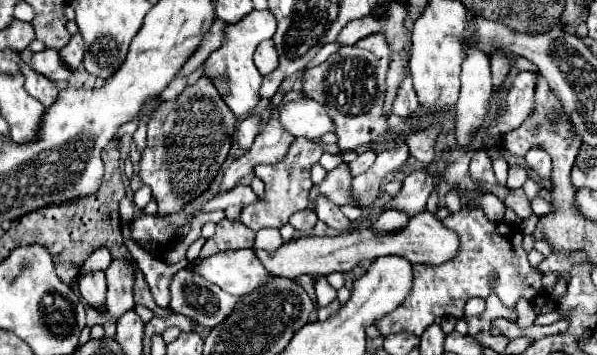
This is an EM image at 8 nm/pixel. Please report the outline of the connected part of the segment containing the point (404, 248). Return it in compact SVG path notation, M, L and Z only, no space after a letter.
M423 210L415 214L415 218L409 218L407 226L403 230L397 230L395 234L375 234L369 228L353 230L353 232L343 232L337 236L299 236L293 238L291 242L281 244L277 250L267 252L267 250L255 250L255 256L263 262L263 266L269 270L273 276L287 276L287 278L297 278L303 274L329 274L329 272L347 272L353 270L361 260L369 258L375 260L379 256L405 256L411 262L419 264L441 264L447 262L457 254L459 248L459 238L455 232L447 230L431 212Z

